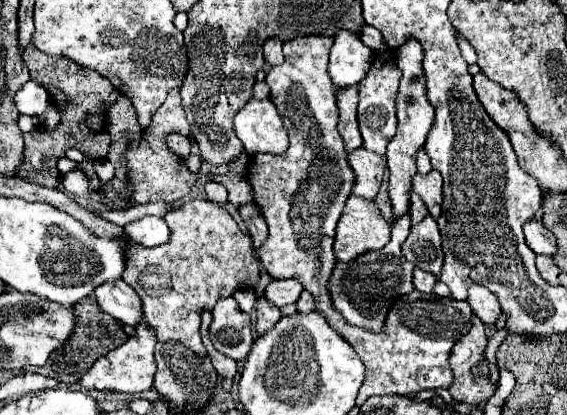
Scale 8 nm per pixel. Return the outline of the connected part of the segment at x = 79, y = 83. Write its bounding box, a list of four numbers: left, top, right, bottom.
[18,44,120,188]

